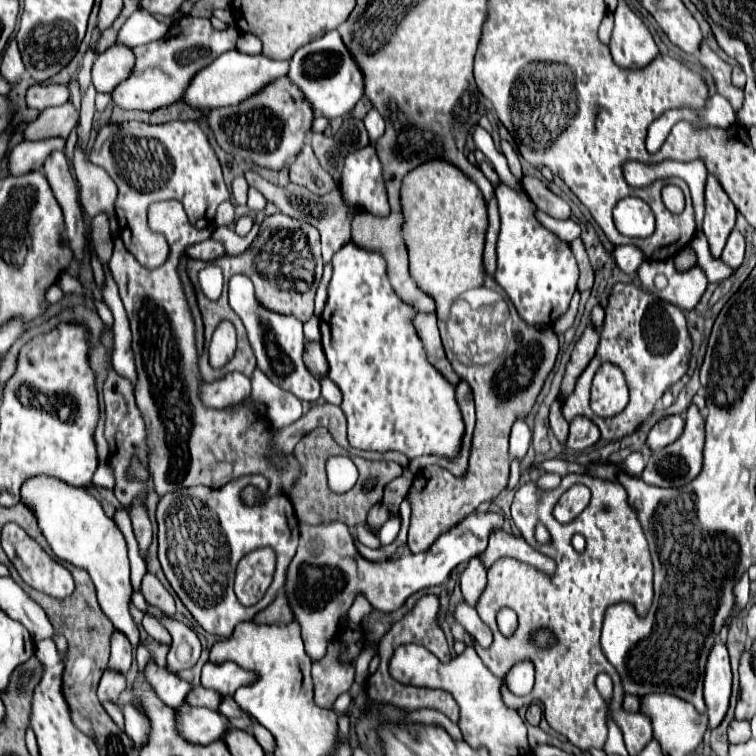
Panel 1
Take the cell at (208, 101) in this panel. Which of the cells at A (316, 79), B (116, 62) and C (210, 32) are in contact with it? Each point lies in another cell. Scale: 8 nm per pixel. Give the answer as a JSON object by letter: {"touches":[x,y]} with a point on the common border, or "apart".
{"A":{"touches":[288,69]},"B":"apart","C":{"touches":[201,69]}}

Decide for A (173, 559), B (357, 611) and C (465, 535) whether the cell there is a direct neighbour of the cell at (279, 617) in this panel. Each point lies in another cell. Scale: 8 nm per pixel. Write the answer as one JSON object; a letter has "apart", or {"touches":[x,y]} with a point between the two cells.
{"A":{"touches":[268,605]},"B":"apart","C":{"touches":[289,604]}}

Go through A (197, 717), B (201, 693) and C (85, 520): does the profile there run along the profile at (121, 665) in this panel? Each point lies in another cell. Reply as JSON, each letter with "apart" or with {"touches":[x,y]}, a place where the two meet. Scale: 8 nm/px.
{"A":"apart","B":"apart","C":{"touches":[127,638]}}

